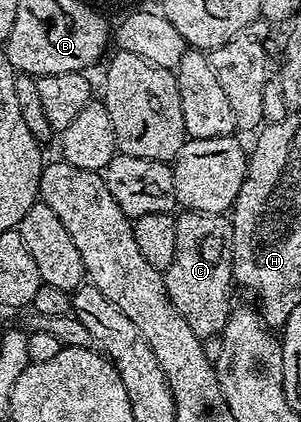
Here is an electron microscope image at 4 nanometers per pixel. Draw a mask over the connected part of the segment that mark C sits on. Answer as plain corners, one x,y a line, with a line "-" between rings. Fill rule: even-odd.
180,211
175,216
177,234
177,250
173,250
173,260
163,272
163,281
167,297
173,302
177,314
185,318
189,330
201,338
222,333
225,322
231,316
231,221
223,214
209,214
208,212

